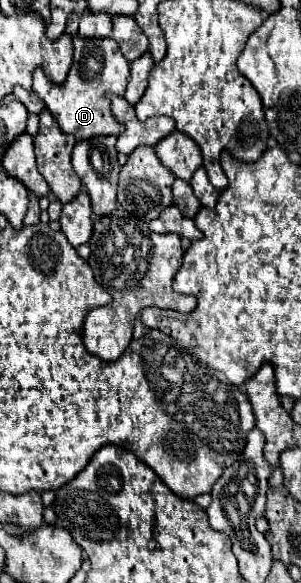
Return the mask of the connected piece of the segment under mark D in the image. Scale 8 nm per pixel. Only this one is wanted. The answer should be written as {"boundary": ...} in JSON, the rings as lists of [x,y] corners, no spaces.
{"boundary":[[[73,37],[75,59],[69,71],[69,77],[63,85],[55,85],[43,77],[43,71],[37,69],[33,73],[33,93],[43,99],[45,107],[51,111],[53,119],[59,123],[61,131],[73,135],[77,141],[99,137],[99,135],[119,135],[123,125],[119,125],[111,117],[111,95],[123,97],[127,79],[129,79],[129,63],[121,57],[119,47],[111,39],[103,41],[79,41]]]}

